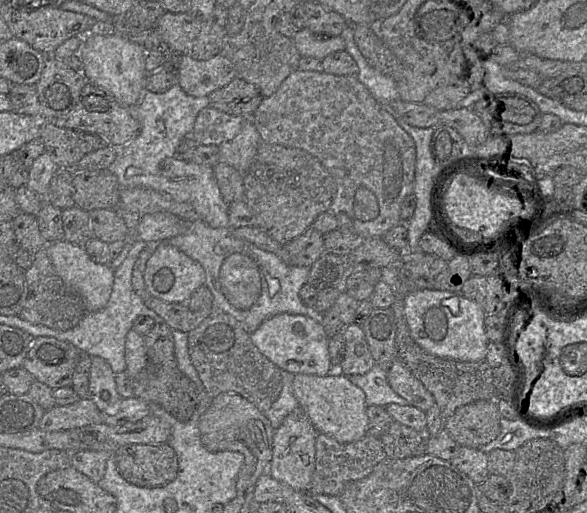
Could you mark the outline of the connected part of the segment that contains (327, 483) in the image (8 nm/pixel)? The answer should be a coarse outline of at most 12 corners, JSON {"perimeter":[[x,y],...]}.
{"perimeter":[[318,433],[308,490],[340,496],[386,457],[380,438]]}

